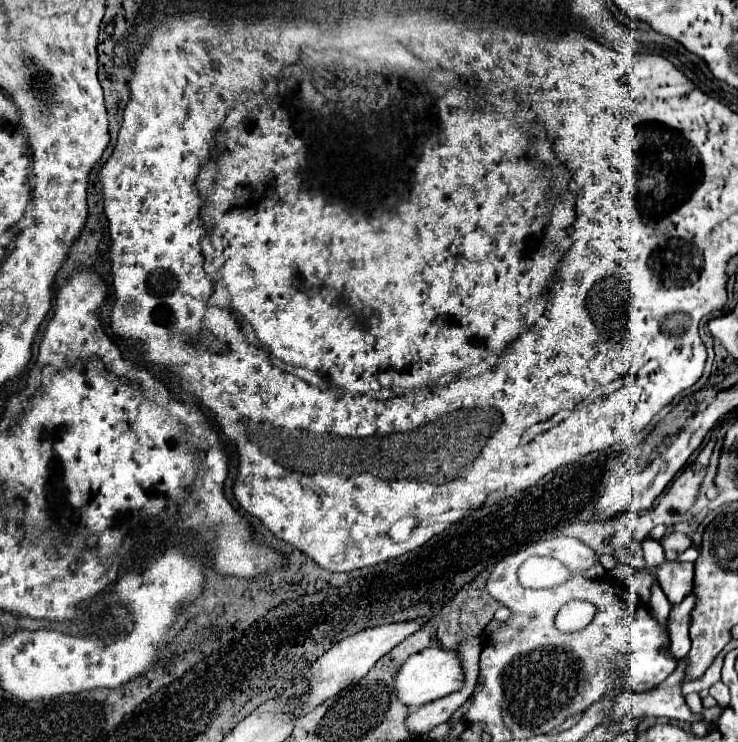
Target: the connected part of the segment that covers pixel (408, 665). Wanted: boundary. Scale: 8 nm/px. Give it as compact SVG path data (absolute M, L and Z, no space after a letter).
M425 648L417 654L411 654L405 664L395 674L395 694L401 704L409 708L419 708L427 702L443 698L463 686L463 670L455 650L443 648Z

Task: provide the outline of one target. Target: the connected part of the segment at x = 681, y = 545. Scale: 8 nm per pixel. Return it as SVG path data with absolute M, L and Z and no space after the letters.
M669 532L663 536L663 550L667 560L674 560L691 546L691 538L681 532Z

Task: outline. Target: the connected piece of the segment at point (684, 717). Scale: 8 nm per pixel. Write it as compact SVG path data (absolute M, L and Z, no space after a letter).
M679 660L677 670L655 690L641 694L623 692L617 698L611 712L607 714L607 720L619 720L627 714L633 714L633 716L667 716L670 720L685 721L690 724L703 722L703 716L693 714L681 696L683 670L685 670L685 660Z

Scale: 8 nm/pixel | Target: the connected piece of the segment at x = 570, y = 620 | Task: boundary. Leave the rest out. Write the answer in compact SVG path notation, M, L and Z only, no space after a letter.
M583 600L567 602L557 612L557 630L561 632L577 632L583 630L595 616L595 606Z

